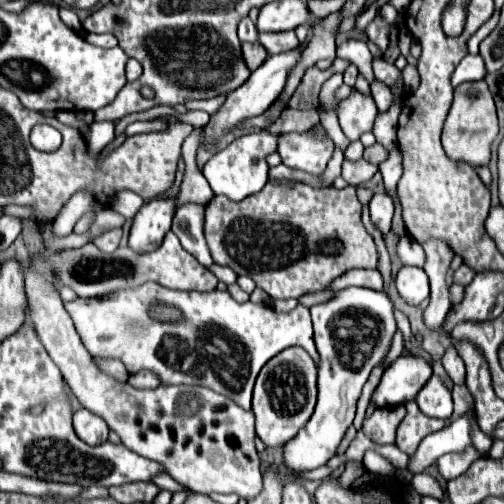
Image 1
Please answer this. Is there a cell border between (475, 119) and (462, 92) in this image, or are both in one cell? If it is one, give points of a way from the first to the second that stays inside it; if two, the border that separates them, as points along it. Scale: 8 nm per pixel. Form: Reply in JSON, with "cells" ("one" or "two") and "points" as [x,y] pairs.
{"cells":"one","points":[[463,108]]}

